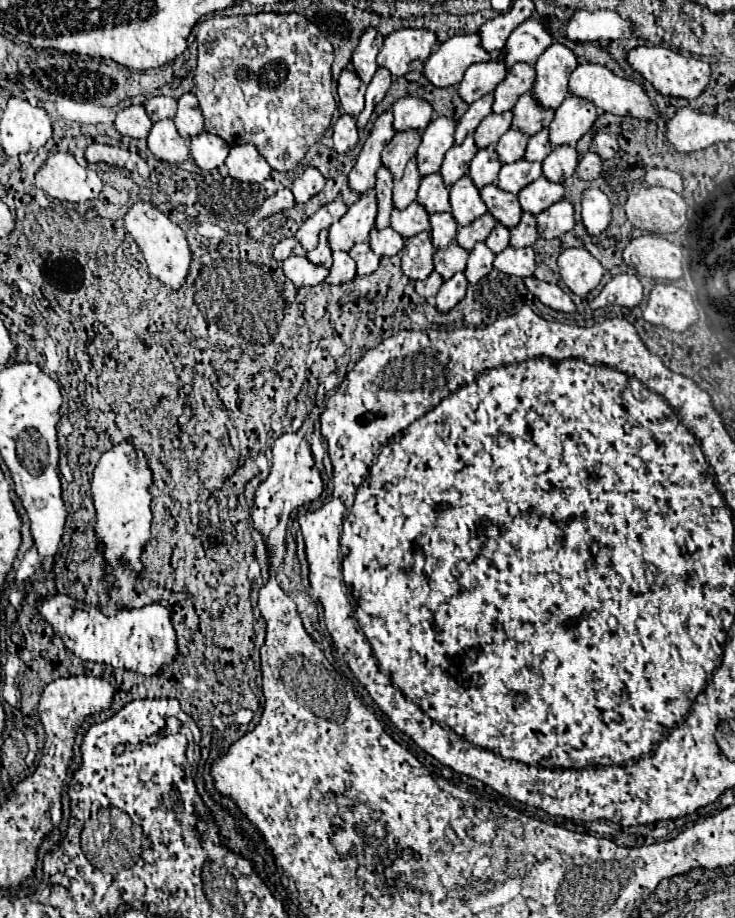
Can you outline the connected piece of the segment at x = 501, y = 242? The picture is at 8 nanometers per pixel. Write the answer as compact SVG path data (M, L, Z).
M495 225L493 231L491 231L491 235L485 239L485 243L489 245L489 249L491 249L493 253L501 253L501 251L509 245L509 237L511 237L509 227Z

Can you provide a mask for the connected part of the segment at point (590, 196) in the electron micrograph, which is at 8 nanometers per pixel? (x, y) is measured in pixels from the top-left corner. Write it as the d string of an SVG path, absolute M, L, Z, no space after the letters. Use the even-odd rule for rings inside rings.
M587 189L581 201L581 217L589 235L599 235L611 221L611 203L601 189Z

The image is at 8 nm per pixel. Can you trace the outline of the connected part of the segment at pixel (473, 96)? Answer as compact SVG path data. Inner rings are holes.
M499 53L499 57L487 61L487 63L477 63L471 65L465 71L463 81L459 83L459 95L465 103L473 103L481 99L485 93L491 93L507 73L505 65L505 53Z

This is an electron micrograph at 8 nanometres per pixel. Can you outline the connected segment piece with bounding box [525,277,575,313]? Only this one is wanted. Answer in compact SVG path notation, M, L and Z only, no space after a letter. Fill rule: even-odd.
M527 277L525 279L525 287L547 307L555 309L555 311L563 311L563 313L575 313L575 303L571 301L571 297L567 293L563 293L559 289L559 285L551 285L545 281L539 281L535 277Z

